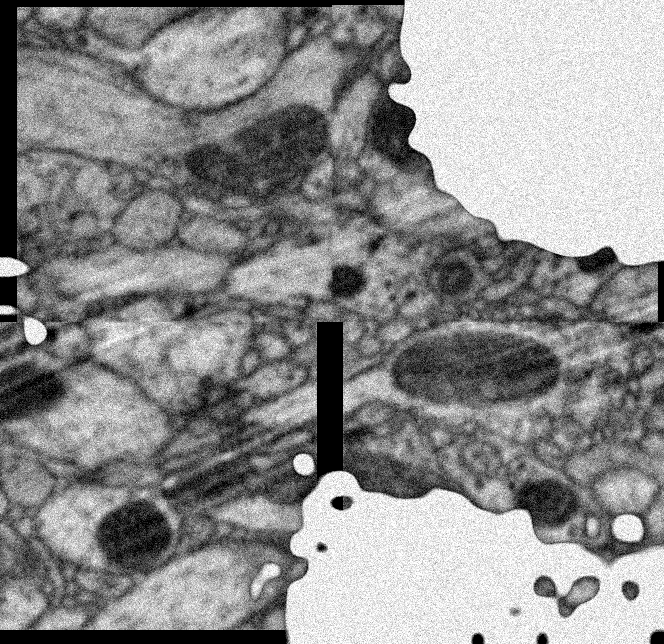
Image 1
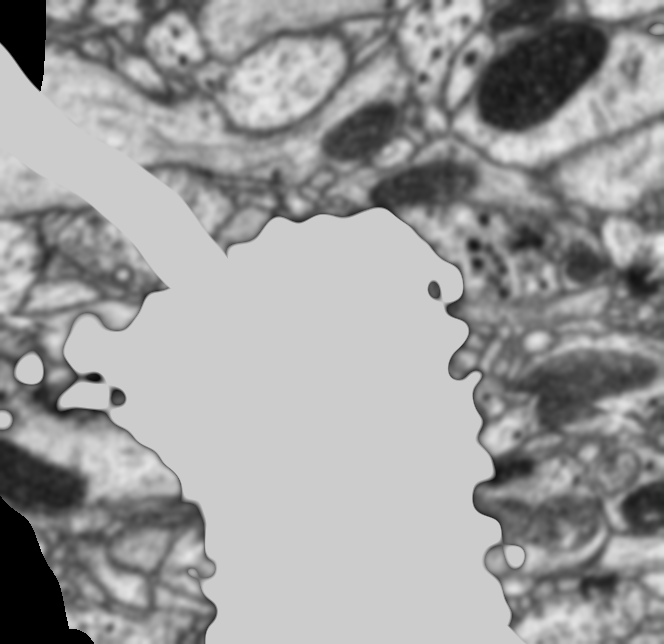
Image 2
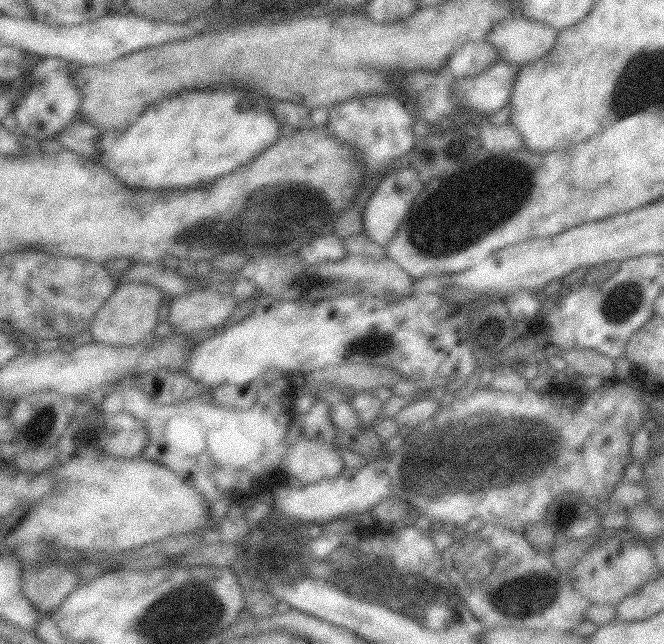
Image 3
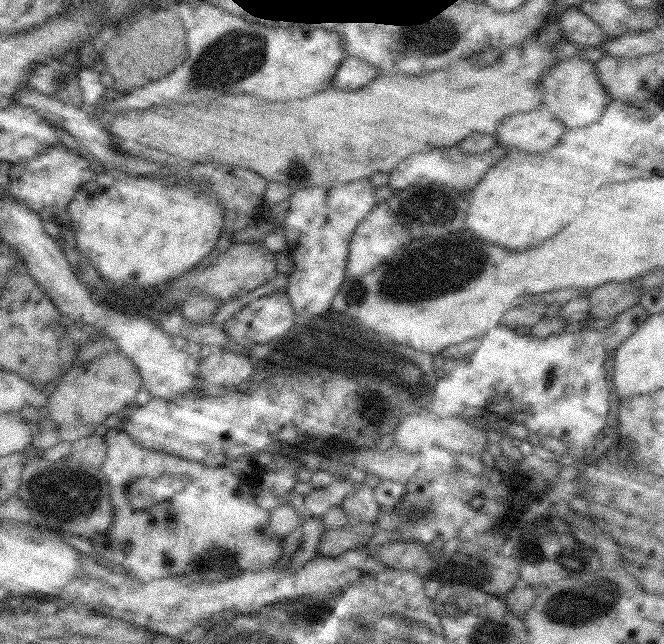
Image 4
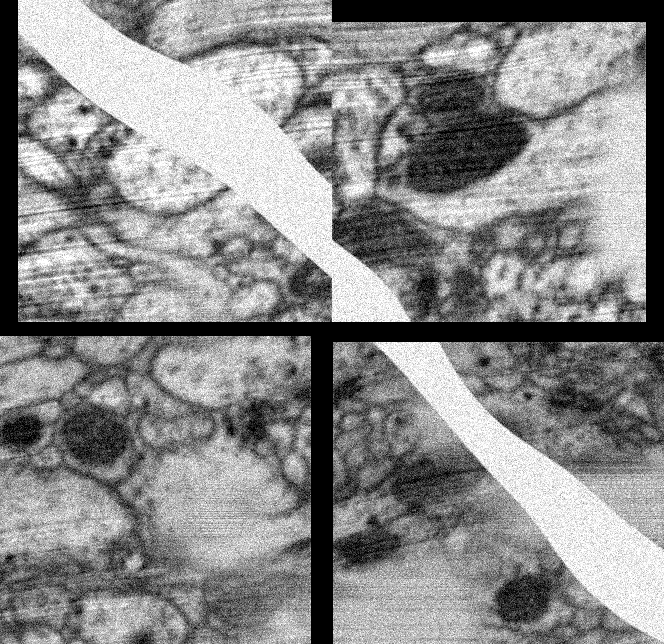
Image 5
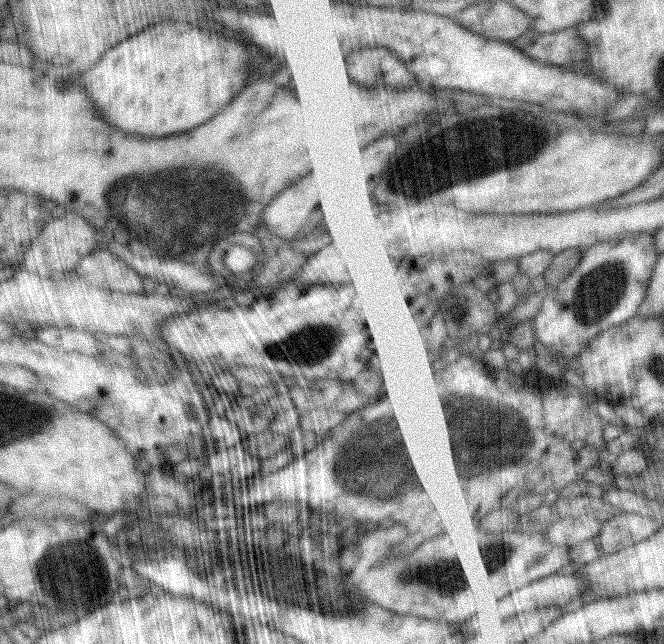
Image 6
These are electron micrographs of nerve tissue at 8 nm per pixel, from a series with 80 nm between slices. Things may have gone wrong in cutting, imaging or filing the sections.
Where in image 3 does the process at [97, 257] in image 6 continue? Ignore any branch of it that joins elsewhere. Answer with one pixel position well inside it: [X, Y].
[199, 310]

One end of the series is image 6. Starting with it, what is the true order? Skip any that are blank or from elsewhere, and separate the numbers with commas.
6, 1, 3, 2, 5, 4

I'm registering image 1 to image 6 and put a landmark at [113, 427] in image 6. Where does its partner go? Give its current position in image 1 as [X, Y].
[151, 381]

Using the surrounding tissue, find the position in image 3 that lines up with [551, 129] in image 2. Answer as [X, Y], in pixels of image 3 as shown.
[469, 254]

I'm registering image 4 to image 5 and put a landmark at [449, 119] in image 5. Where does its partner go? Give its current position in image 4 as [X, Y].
[421, 234]

